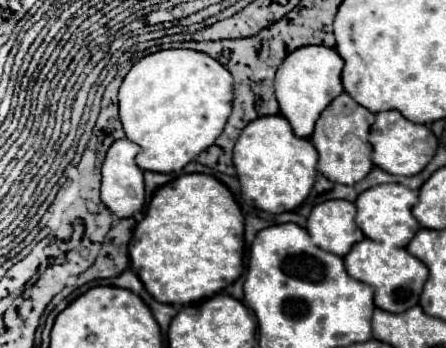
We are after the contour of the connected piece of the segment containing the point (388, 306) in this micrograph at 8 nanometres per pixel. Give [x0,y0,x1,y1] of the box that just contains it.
[344,238,426,312]

